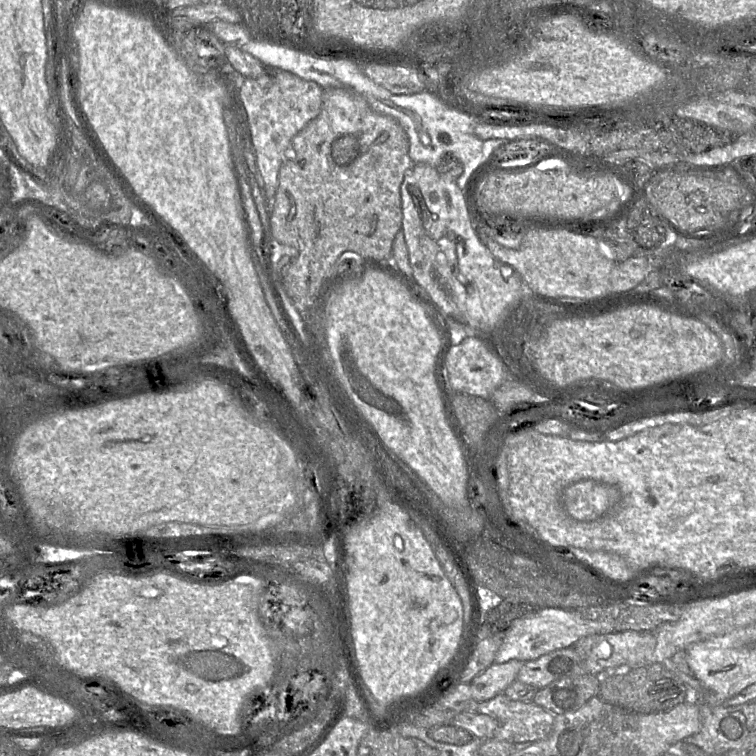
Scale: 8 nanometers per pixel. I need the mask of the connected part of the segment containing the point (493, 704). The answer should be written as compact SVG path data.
M503 693L480 703L473 709L497 721L493 738L510 743L527 743L547 738L553 729L554 716L532 702L509 699Z

